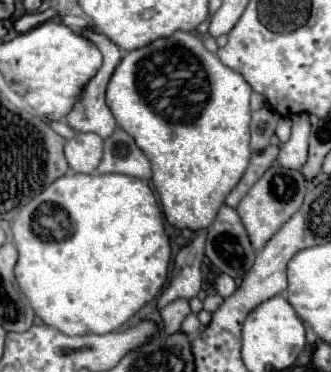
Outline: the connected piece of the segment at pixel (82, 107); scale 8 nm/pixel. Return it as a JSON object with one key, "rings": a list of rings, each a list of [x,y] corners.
{"rings":[[[91,26],[83,28],[79,34],[85,36],[89,42],[93,42],[93,44],[99,48],[99,52],[103,54],[103,64],[101,64],[101,68],[97,70],[97,74],[85,84],[85,88],[81,88],[81,96],[77,98],[77,104],[73,106],[73,112],[69,112],[69,116],[65,116],[65,120],[67,120],[67,124],[69,124],[75,132],[95,132],[95,134],[99,134],[101,138],[109,138],[109,136],[113,134],[115,126],[117,126],[117,120],[115,120],[111,108],[109,108],[107,102],[105,102],[105,88],[107,88],[107,84],[109,84],[109,80],[111,80],[117,64],[121,62],[121,50],[119,50],[105,34],[95,32]]]}

